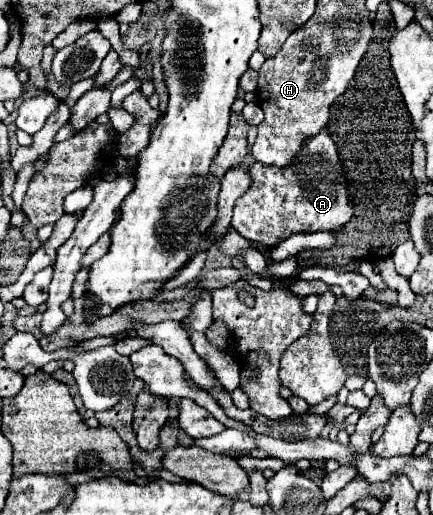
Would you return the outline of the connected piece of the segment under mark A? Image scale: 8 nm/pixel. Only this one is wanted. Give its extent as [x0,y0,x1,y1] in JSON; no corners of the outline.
[232,129,354,247]

